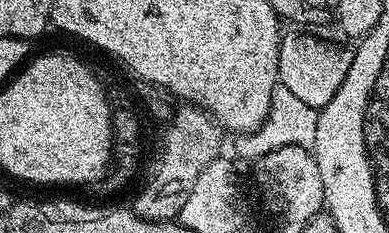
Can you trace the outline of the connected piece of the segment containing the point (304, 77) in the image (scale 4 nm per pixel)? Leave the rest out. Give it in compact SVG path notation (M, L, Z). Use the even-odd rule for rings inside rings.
M320 34L286 35L280 39L278 54L278 82L293 94L300 97L306 105L321 109L336 97L336 89L344 85L344 77L348 77L348 69L354 60L349 50L345 51L338 43L329 43L321 39Z

